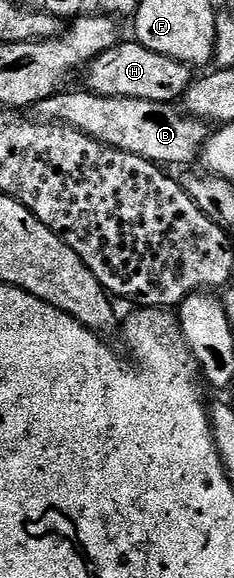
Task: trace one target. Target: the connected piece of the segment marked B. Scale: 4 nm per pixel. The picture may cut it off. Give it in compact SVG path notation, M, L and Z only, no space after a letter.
M62 90L56 92L51 98L46 100L40 100L38 104L35 105L35 116L36 119L42 122L56 122L58 124L68 124L70 128L77 128L83 134L87 134L91 138L95 138L99 142L103 142L107 146L112 148L118 148L123 150L127 154L135 154L139 158L144 160L150 160L151 163L158 166L169 166L165 164L189 164L198 159L201 154L202 148L205 146L206 140L209 139L211 135L211 128L206 121L198 120L196 116L191 116L186 114L180 107L174 106L173 104L164 104L163 102L147 102L146 100L140 100L139 98L107 98L106 96L100 96L94 92L88 90L80 90L81 92L69 92L70 90Z

